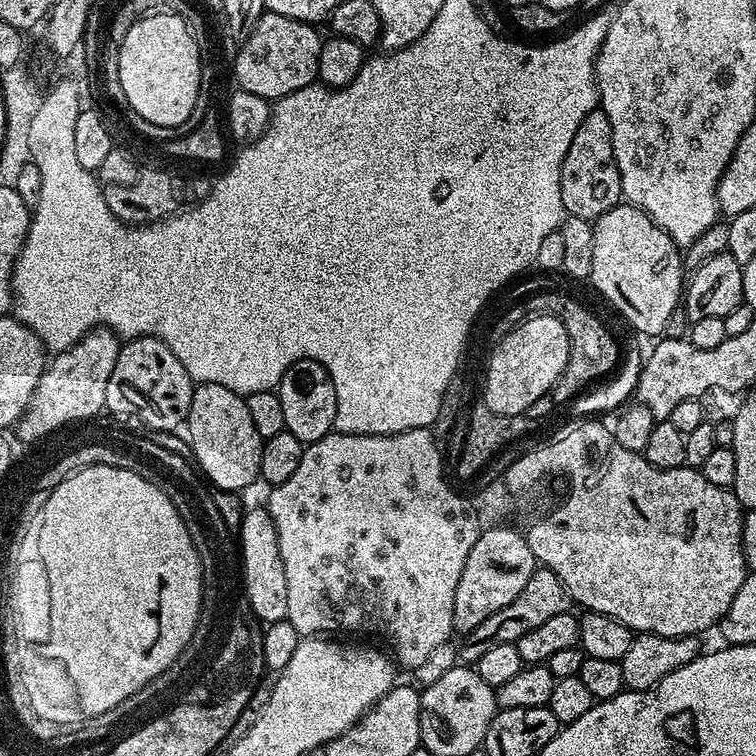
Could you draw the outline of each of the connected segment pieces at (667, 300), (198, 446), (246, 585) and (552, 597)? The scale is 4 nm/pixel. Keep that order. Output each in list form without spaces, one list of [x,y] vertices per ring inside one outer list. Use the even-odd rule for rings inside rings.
[[[627,202],[606,210],[593,223],[593,284],[634,327],[648,336],[659,337],[674,308],[682,304],[686,269],[681,245],[675,244],[648,213]]]
[[[196,384],[192,389],[187,428],[186,439],[192,446],[195,463],[200,463],[199,471],[213,489],[236,492],[257,483],[264,441],[260,439],[258,430],[254,430],[245,397],[234,390],[226,390],[226,386],[221,384]]]
[[[267,507],[252,508],[240,520],[240,534],[238,532],[238,549],[240,567],[242,569],[243,594],[249,600],[250,610],[256,619],[265,625],[279,620],[288,619],[286,606],[286,566],[282,566],[282,550],[278,546],[278,530],[274,518],[269,514]]]
[[[543,566],[537,567],[536,572],[530,574],[530,582],[526,582],[522,594],[518,594],[518,598],[514,598],[510,606],[502,606],[502,610],[498,610],[498,614],[490,614],[490,618],[486,618],[486,622],[482,622],[478,630],[463,637],[464,645],[460,648],[460,656],[464,660],[461,661],[468,666],[475,665],[476,660],[482,658],[482,654],[486,654],[486,650],[503,644],[515,644],[518,638],[522,638],[522,634],[535,630],[537,626],[543,626],[557,614],[569,611],[573,604],[574,601],[569,596],[566,586],[562,586],[558,574]]]

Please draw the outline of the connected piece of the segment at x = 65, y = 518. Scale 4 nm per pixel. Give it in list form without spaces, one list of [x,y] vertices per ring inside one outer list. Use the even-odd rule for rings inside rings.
[[[90,465],[89,468],[83,468],[81,472],[76,472],[71,482],[62,482],[58,490],[53,490],[49,494],[41,516],[42,530],[39,531],[38,535],[38,554],[42,554],[42,566],[46,566],[46,578],[50,578],[54,651],[56,656],[60,656],[60,660],[64,660],[64,664],[68,664],[68,672],[72,675],[72,680],[76,680],[76,688],[80,692],[80,700],[84,700],[84,708],[88,708],[88,712],[104,712],[104,708],[112,708],[112,704],[116,704],[116,699],[124,700],[124,696],[128,696],[128,692],[136,692],[136,688],[140,688],[140,684],[144,684],[144,680],[148,680],[148,676],[156,676],[156,672],[160,672],[160,668],[164,668],[164,664],[168,664],[168,660],[172,660],[172,656],[176,656],[176,652],[180,652],[180,648],[184,648],[184,640],[188,640],[188,638],[176,638],[176,636],[178,636],[180,630],[186,630],[184,636],[188,636],[190,622],[196,620],[196,603],[203,600],[203,568],[200,565],[198,550],[195,549],[194,542],[191,541],[190,534],[187,533],[186,526],[183,525],[178,510],[174,508],[174,502],[167,497],[167,494],[160,490],[158,486],[152,485],[146,478],[139,477],[138,474],[118,466]]]

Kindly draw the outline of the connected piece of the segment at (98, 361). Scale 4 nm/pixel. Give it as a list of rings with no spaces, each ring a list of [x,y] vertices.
[[[99,327],[87,332],[66,351],[55,353],[47,361],[38,386],[34,386],[34,394],[20,415],[20,423],[15,425],[15,435],[22,440],[37,437],[66,420],[78,418],[78,404],[80,398],[88,398],[88,386],[106,386],[110,383],[110,373],[114,370],[114,362],[118,362],[121,343],[121,337],[115,332]]]

